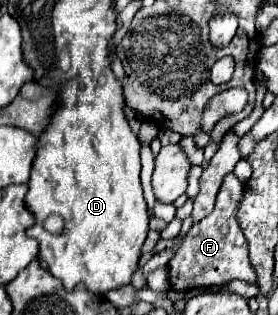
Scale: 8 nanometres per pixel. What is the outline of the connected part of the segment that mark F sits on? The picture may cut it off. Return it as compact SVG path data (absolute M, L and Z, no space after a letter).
M235 173L225 175L215 201L215 209L189 229L183 243L167 263L169 283L173 291L213 287L213 285L227 283L231 279L243 279L251 285L257 285L253 265L247 253L249 243L245 241L245 235L241 233L241 225L237 221L237 209L239 209L241 197L243 197L243 183L235 177Z

